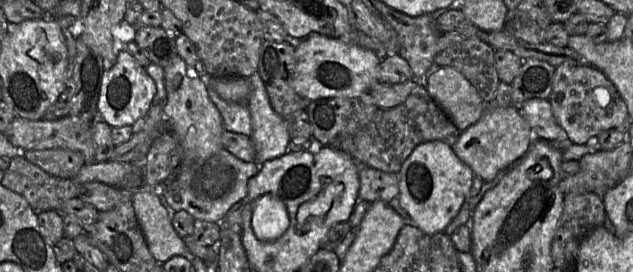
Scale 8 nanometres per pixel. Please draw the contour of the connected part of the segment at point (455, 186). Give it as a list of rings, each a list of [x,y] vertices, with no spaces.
[[[429,141],[415,147],[399,171],[399,202],[413,225],[427,234],[441,233],[458,215],[467,199],[474,178],[473,170],[463,163],[453,148],[442,141]]]

